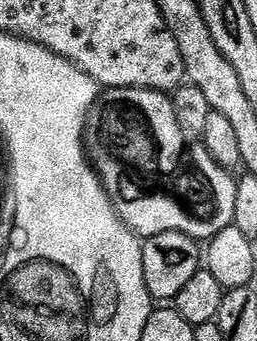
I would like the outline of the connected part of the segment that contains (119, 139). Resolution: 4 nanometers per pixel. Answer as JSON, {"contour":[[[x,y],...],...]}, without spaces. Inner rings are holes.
{"contour":[[[106,89],[99,96],[84,129],[86,132],[84,137],[85,144],[87,146],[95,144],[94,153],[92,149],[92,165],[102,182],[102,188],[105,190],[107,197],[109,197],[115,213],[118,214],[118,218],[139,238],[147,239],[165,232],[182,232],[184,235],[190,236],[194,241],[206,243],[220,231],[224,231],[233,226],[234,212],[236,211],[236,195],[234,194],[236,188],[235,178],[230,178],[229,175],[231,174],[209,156],[202,143],[188,144],[185,135],[178,127],[177,119],[174,117],[173,100],[167,94],[158,93],[154,89]]]}

